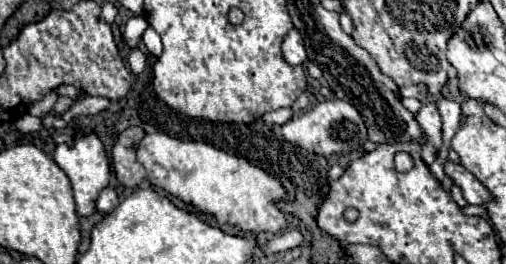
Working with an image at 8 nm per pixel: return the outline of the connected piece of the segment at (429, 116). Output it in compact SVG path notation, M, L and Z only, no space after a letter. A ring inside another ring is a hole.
M426 102L414 116L426 134L422 160L430 166L436 160L440 144L442 144L442 120L440 120L440 114L438 114L438 108L434 102Z

